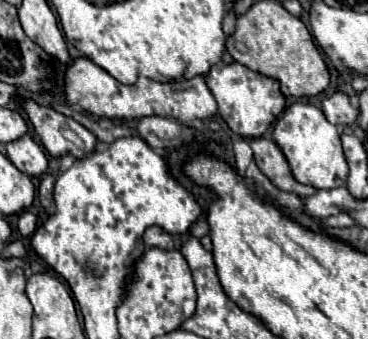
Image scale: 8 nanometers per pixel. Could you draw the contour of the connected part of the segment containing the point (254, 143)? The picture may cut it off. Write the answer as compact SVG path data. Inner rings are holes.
M255 138L251 140L251 148L255 154L255 162L259 166L259 170L283 192L293 192L301 198L311 196L317 192L317 188L313 186L305 186L301 182L297 182L289 170L289 164L283 156L283 152L279 150L279 146L273 140L267 138Z

